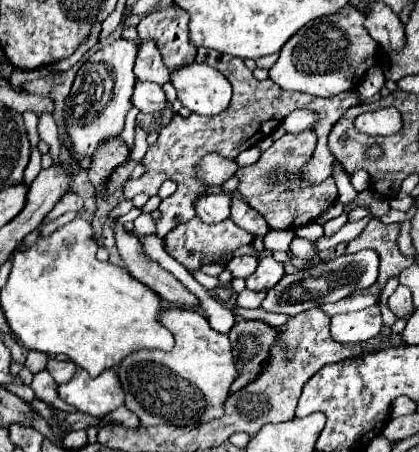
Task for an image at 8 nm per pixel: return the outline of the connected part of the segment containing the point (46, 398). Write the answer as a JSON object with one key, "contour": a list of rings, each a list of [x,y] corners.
{"contour":[[[47,370],[35,374],[33,384],[31,384],[31,388],[33,388],[33,392],[35,392],[35,396],[37,396],[39,400],[51,404],[51,406],[57,408],[57,410],[73,412],[75,408],[73,408],[73,406],[67,406],[67,404],[65,404],[65,402],[55,394],[55,386],[57,386],[57,384],[55,384],[55,380],[51,378],[51,374],[47,374]]]}

